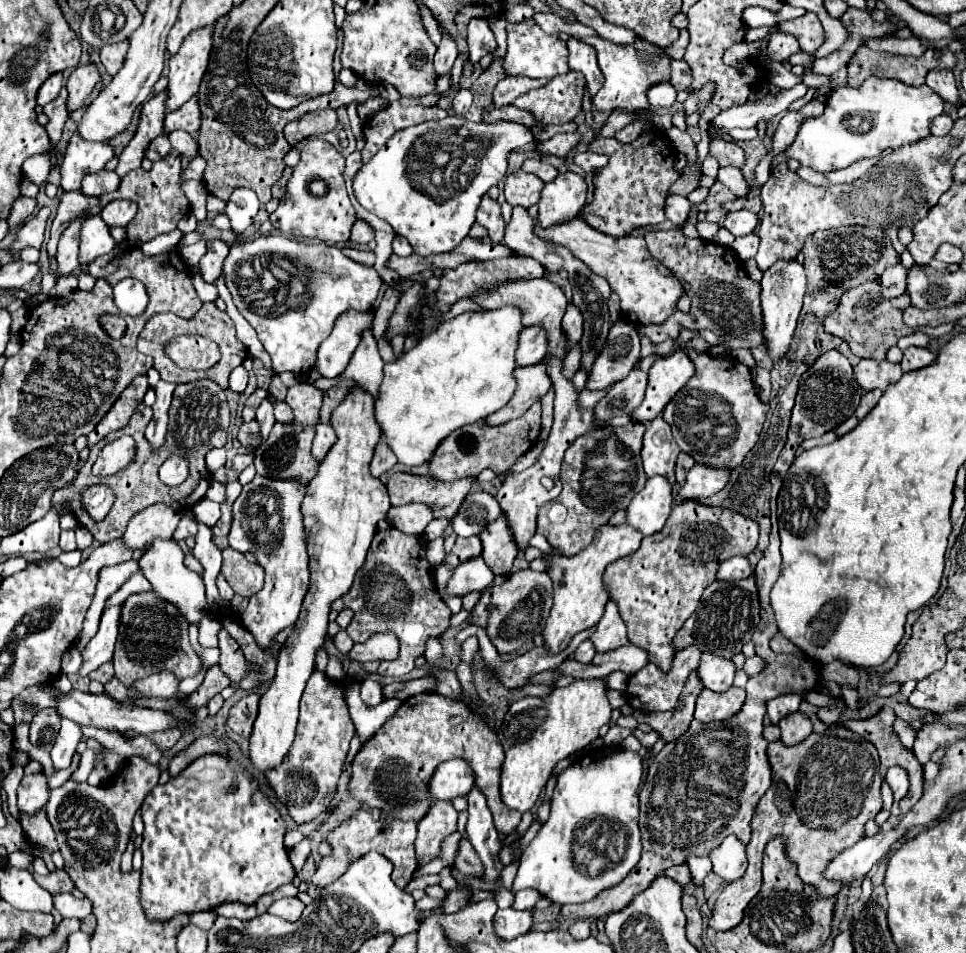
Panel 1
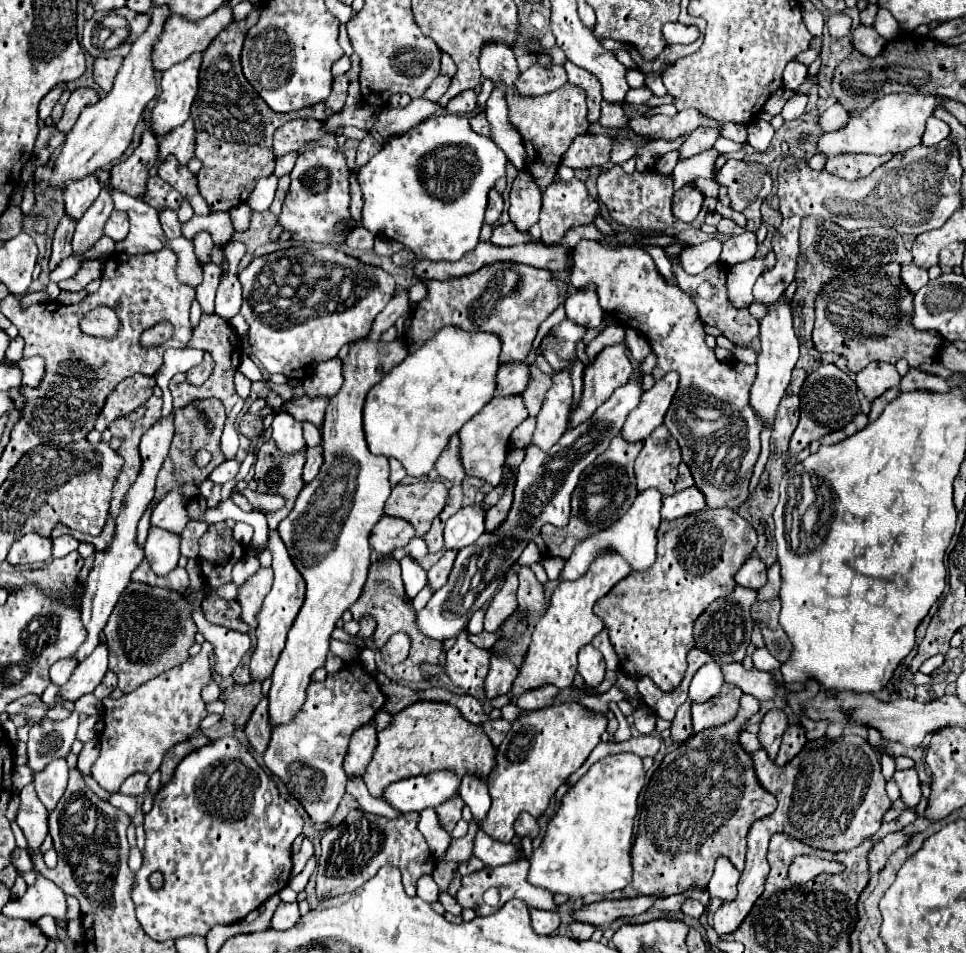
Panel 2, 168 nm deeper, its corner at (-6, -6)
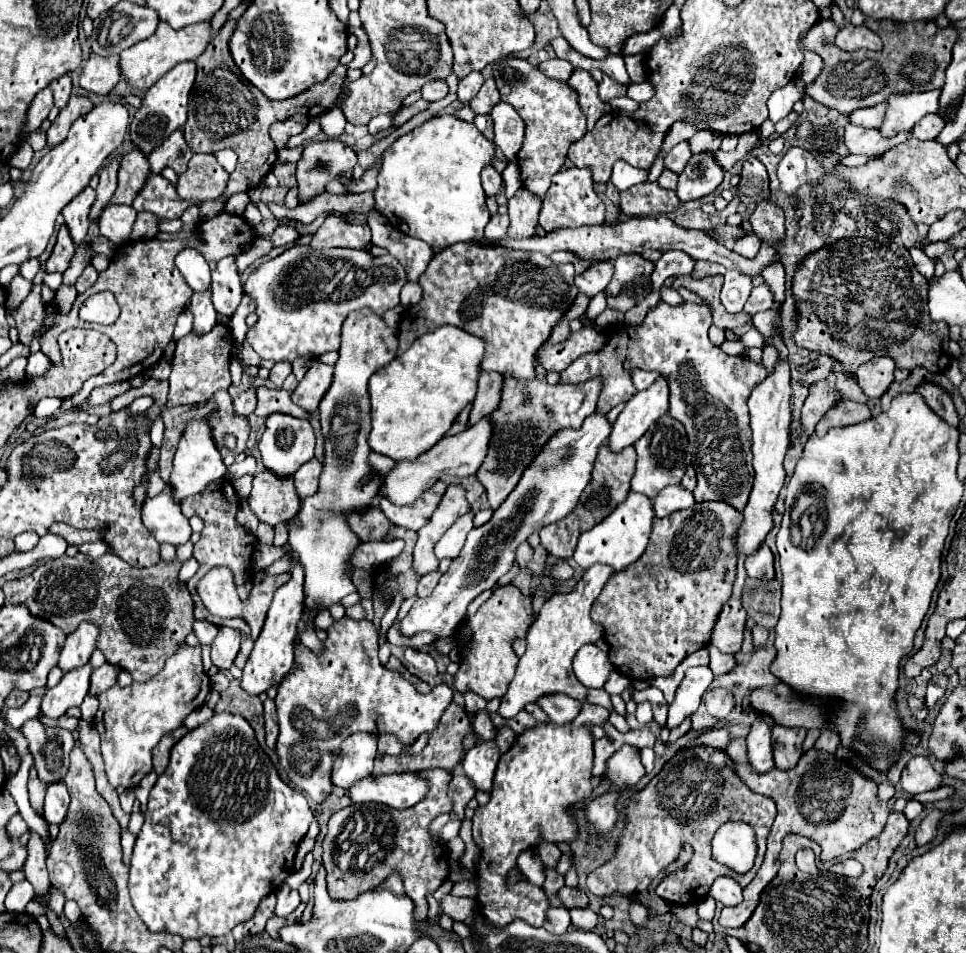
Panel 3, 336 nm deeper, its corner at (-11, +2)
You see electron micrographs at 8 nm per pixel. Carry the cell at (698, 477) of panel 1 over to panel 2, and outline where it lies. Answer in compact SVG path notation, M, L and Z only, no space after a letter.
M690 487L690 489L684 489L680 493L674 493L672 497L664 497L660 515L662 515L662 519L672 521L672 519L690 515L690 513L696 513L704 507L706 507L704 495L700 495L700 491L696 487Z

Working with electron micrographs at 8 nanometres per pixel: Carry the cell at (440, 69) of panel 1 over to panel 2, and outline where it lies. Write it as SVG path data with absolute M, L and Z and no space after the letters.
M438 75L438 77L432 81L432 85L424 91L422 97L428 99L428 101L436 101L436 99L440 99L440 97L446 93L448 83L450 83L450 77L446 77L446 75Z

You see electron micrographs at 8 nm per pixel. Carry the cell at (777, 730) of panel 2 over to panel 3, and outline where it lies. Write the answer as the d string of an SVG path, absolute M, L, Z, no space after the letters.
M761 719L753 723L749 735L747 735L747 749L749 749L749 761L755 771L765 773L773 769L773 747L769 739L769 727L773 725L773 719Z

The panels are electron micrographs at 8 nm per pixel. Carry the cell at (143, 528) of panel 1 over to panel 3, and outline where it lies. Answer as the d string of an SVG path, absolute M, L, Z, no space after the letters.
M201 419L189 423L181 441L179 441L175 459L173 459L173 471L171 471L171 481L169 481L169 485L173 489L173 501L177 505L181 505L183 499L205 491L205 487L209 487L211 483L219 481L225 475L227 475L227 467L225 467L215 443L213 443L209 423L201 421Z

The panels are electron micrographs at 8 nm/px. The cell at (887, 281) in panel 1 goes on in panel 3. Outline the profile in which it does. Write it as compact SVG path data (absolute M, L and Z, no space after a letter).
M917 247L909 249L909 253L911 253L911 257L913 257L913 263L915 263L917 271L919 271L925 279L931 279L931 277L933 277L933 269L935 269L933 259L929 259L929 257L927 257L921 249L917 249Z

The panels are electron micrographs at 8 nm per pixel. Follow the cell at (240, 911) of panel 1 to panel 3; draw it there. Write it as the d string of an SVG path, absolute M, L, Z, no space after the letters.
M283 883L283 885L275 891L275 895L277 895L277 907L275 907L275 915L277 915L277 917L287 917L287 915L291 915L291 913L297 909L297 905L301 903L299 893L297 893L295 889L291 889L287 883Z

